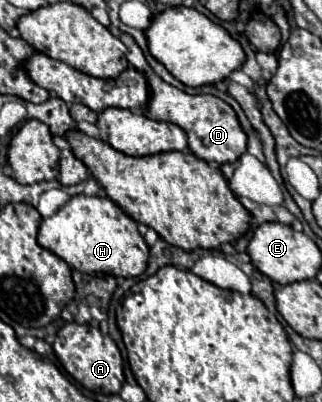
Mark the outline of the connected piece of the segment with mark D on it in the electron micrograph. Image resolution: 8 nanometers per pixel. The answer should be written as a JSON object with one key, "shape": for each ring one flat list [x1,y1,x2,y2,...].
{"shape":[[117,33,117,37,123,41,123,45,129,49,127,59,129,63,143,71,149,79,149,87,151,87,151,99,147,103,147,117,163,121,163,111,169,113,169,121,179,125,187,137,189,137,189,149,191,153,195,153,199,159,205,159,207,163,215,163,215,165,225,165,225,163,233,163,237,161,245,151,247,151,247,135,241,129,237,115,233,111,231,105,227,105,223,99,213,97,213,95,189,95,169,83,165,83,161,77,157,77,151,67,147,65,147,61,143,59,143,51,139,49,139,45,135,43,135,39,127,33]]}

